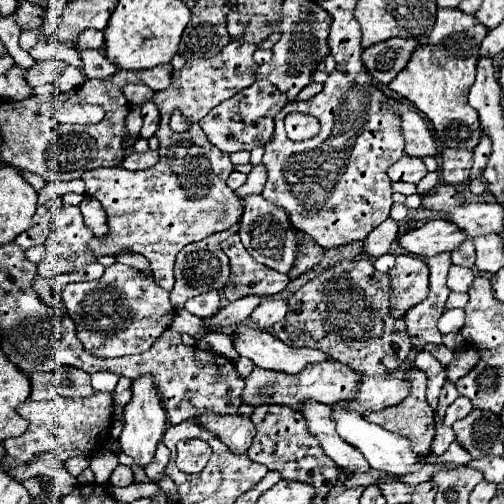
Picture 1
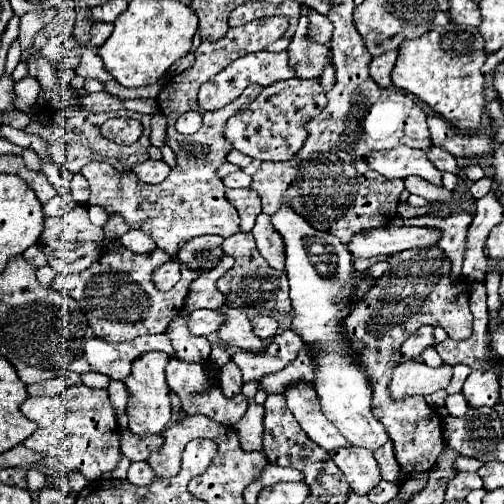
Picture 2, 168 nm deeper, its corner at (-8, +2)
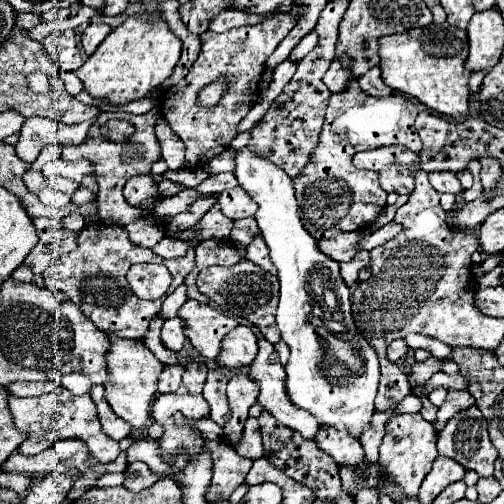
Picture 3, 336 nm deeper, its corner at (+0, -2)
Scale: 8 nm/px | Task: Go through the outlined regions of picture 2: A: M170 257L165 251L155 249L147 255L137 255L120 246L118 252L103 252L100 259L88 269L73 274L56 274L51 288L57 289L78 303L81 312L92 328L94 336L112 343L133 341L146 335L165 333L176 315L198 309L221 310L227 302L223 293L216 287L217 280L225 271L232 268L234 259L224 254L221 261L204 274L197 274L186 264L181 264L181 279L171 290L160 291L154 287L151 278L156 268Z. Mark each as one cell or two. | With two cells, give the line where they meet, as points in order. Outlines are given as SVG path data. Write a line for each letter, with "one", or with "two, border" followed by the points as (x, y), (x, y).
A: two, border (198, 275), (188, 288), (184, 300), (185, 310)

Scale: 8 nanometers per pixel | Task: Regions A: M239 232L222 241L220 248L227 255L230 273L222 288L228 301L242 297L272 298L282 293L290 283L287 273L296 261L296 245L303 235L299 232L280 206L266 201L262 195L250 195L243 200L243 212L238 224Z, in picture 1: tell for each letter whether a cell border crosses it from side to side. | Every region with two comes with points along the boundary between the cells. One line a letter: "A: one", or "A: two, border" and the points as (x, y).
A: two, border (237, 233), (241, 244), (255, 260), (286, 274)

